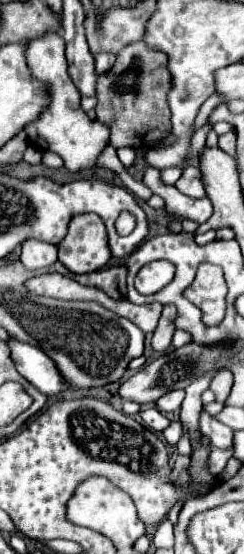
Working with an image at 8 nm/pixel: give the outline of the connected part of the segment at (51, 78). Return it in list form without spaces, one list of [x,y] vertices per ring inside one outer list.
[[[45,35],[43,39],[33,39],[27,49],[27,63],[33,75],[37,79],[43,79],[51,87],[51,107],[39,117],[39,121],[25,127],[29,141],[43,151],[55,151],[57,155],[61,155],[65,167],[73,173],[85,167],[95,167],[97,157],[109,145],[109,127],[97,119],[89,119],[87,113],[81,109],[81,95],[69,77],[65,41],[61,39],[61,35]]]

